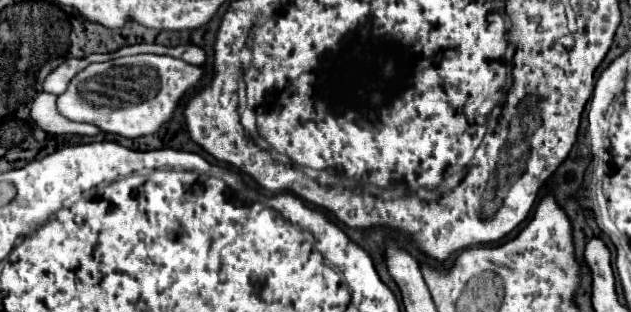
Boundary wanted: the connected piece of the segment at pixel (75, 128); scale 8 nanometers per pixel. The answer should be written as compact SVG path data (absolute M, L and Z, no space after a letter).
M38 93L32 101L30 101L30 119L34 125L38 125L40 129L48 131L48 133L72 133L72 135L102 135L104 131L98 125L90 125L90 123L78 123L78 121L70 121L66 117L62 117L56 109L56 95L52 93Z

